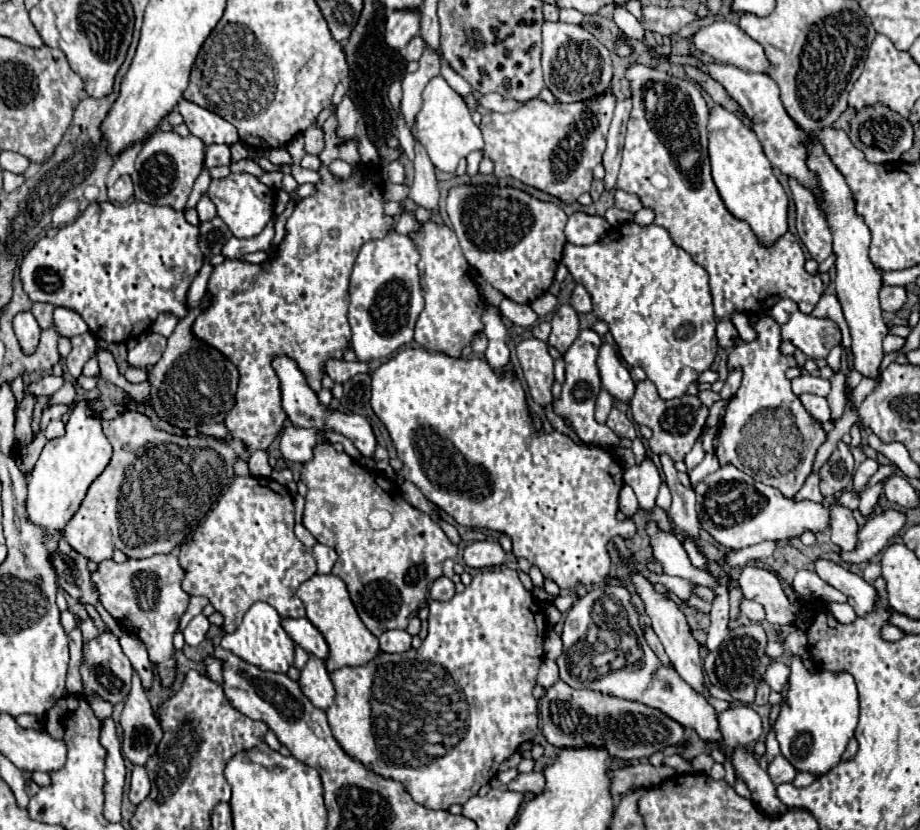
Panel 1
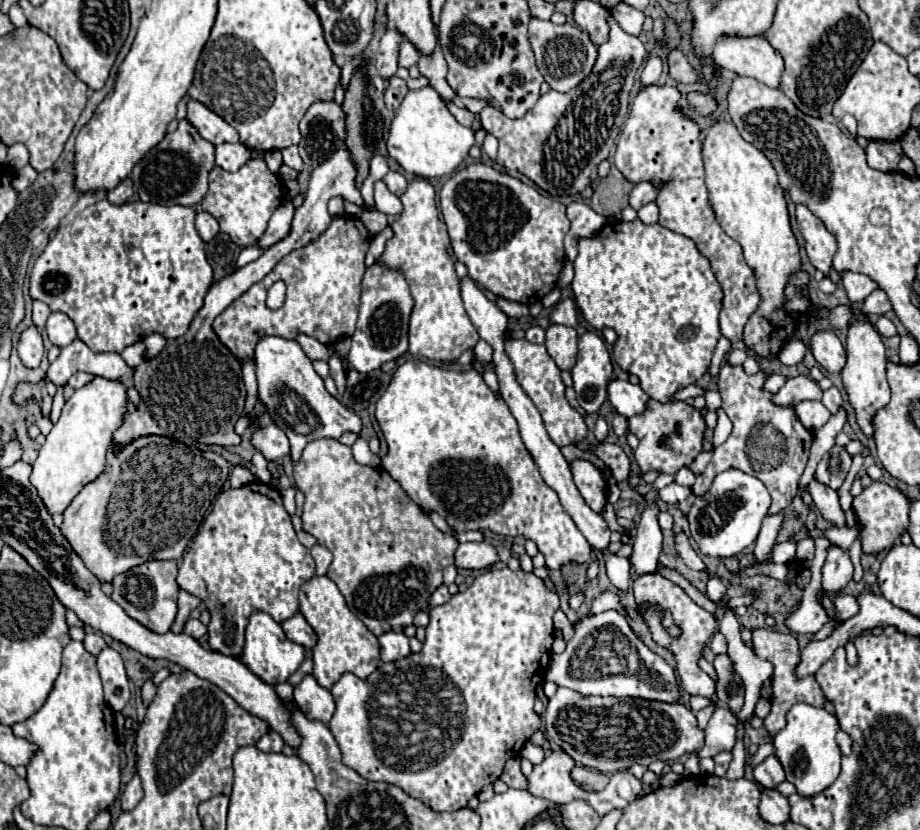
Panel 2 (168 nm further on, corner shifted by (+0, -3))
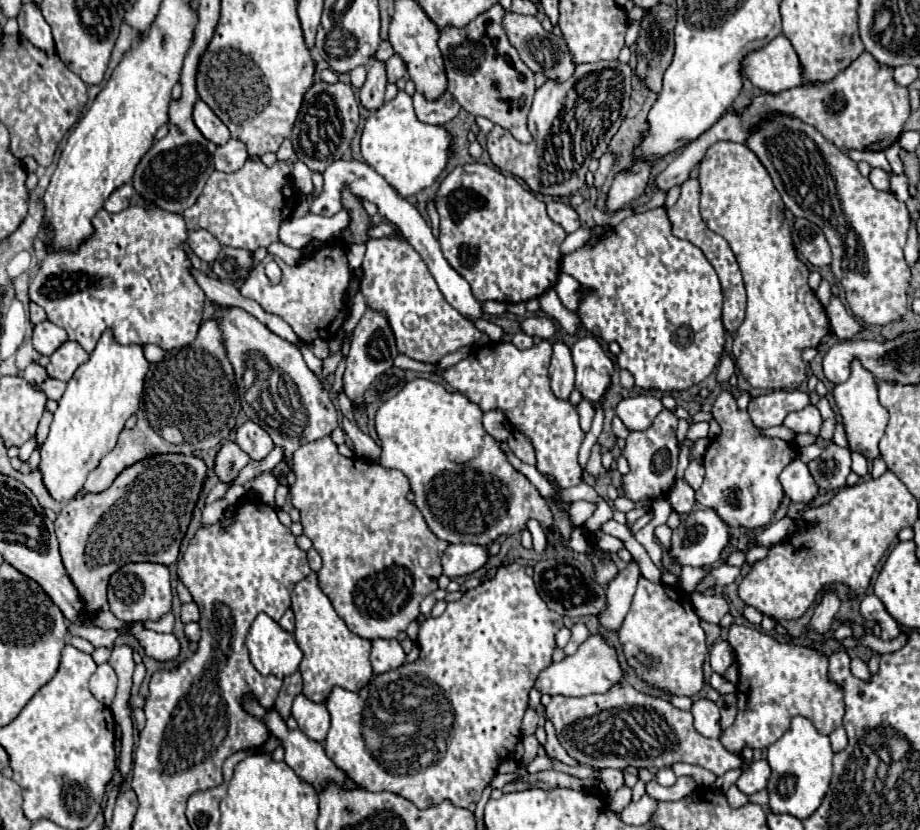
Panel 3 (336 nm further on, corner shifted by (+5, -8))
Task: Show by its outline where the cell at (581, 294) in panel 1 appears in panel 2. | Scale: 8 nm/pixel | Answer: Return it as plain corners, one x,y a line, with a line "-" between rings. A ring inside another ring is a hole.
563,299
563,301
559,301
553,307
553,311
551,311
551,323
561,323
561,325
575,327
577,321
579,321
579,313
577,313
575,299

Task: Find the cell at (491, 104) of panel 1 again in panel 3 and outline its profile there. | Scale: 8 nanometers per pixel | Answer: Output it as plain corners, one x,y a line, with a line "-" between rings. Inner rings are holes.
418,92
412,96
412,100
414,100
414,112
418,114
418,120
426,122
426,124
450,122
458,114
458,110
460,110
458,102
452,98
450,92
446,92
438,102
428,102

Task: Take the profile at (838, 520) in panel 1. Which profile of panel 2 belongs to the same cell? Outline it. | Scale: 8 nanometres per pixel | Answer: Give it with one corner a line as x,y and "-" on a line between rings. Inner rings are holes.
815,479
809,483
809,491
813,497
813,505
821,511
821,515
831,521
835,527
845,527
845,511
839,505
839,497
833,489
817,483

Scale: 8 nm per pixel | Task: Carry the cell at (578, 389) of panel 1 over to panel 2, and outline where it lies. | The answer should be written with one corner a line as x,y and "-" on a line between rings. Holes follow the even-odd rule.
587,331
579,337
577,363
571,369
573,387
581,409
591,415
597,413
601,403
607,399
607,381
611,379
611,359
603,339

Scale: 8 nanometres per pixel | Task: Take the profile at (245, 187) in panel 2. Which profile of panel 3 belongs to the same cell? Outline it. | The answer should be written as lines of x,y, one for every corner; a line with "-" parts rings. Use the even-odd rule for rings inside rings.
254,158
246,160
246,164
234,174
214,170
196,204
182,214
188,232
208,230
222,246
246,250
256,250
278,242
280,224
292,216
298,204
298,196
290,182
292,168
294,162
276,162
268,168
262,160

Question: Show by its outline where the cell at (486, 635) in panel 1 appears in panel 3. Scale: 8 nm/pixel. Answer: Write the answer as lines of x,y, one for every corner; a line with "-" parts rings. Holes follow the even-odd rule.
522,564
500,566
496,578
464,592
460,600
446,606
442,616
426,618
420,624
420,658
416,662
374,676
362,688
362,698
338,686
330,692
326,708
332,724
324,744
328,758
370,792
394,792
418,808
430,808
442,800
468,808
470,802
478,802
484,786
520,740
528,692
538,674
550,666
556,648
554,636
562,626
562,616
544,604

